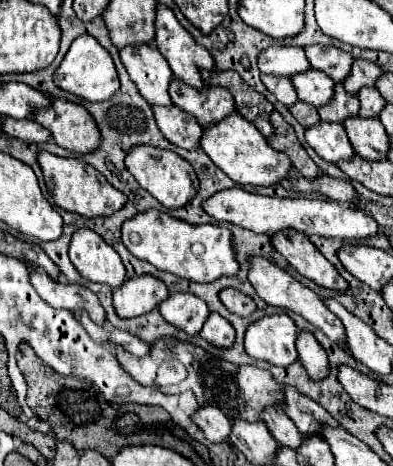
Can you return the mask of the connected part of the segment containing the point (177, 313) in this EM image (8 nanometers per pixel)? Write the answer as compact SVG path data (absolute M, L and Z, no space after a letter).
M191 293L169 295L159 305L159 311L167 323L171 323L173 327L179 327L187 335L197 335L209 317L207 305Z

